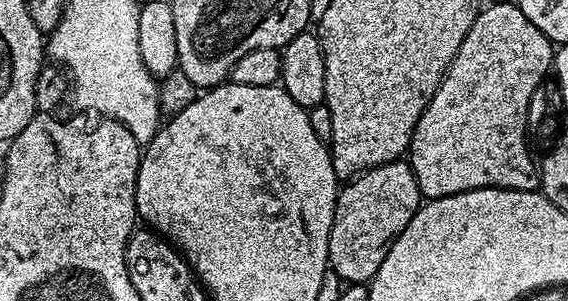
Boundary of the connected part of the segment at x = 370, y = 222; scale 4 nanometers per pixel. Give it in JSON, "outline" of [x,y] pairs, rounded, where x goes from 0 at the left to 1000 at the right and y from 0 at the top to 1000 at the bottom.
{"outline":[[[704,532],[646,565],[632,588],[616,595],[606,618],[611,621],[606,631],[602,621],[586,658],[590,728],[586,757],[579,771],[576,864],[581,894],[606,940],[646,944],[664,904],[664,890],[671,890],[671,864],[685,850],[685,824],[692,824],[692,797],[699,797],[699,784],[713,771],[713,744],[720,744],[720,731],[727,731],[727,718],[738,701],[741,648],[734,585],[727,571],[722,535]]]}

